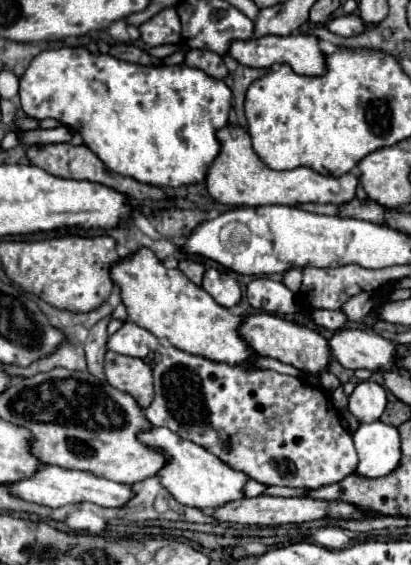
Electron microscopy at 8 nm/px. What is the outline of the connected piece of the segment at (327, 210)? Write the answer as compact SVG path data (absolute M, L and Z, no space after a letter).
M296 204L296 206L306 210L306 212L314 212L314 214L328 214L328 216L332 216L336 212L336 208L332 204Z

